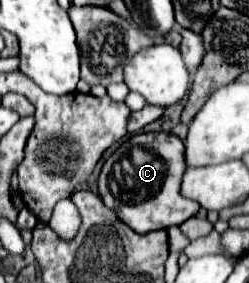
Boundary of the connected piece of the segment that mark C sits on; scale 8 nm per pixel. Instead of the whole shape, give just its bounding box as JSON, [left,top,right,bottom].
[98,132,200,234]

